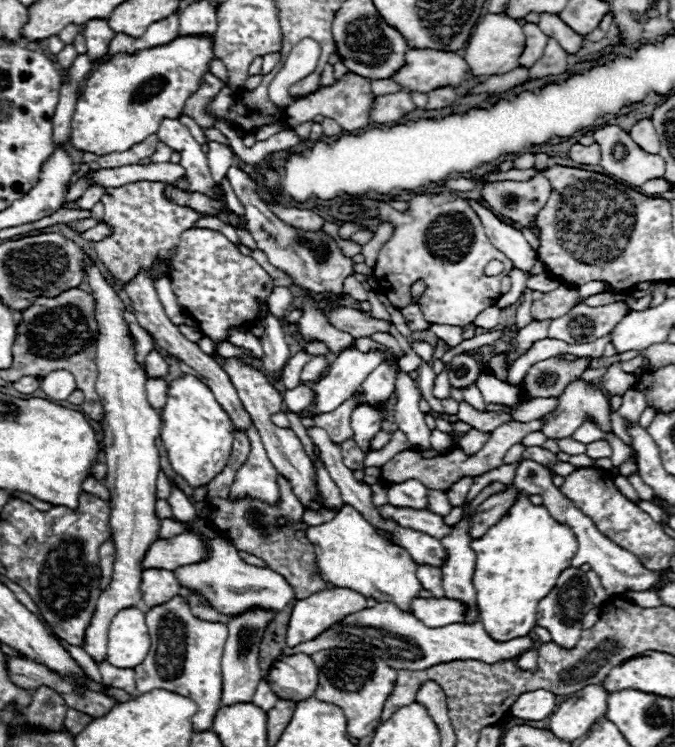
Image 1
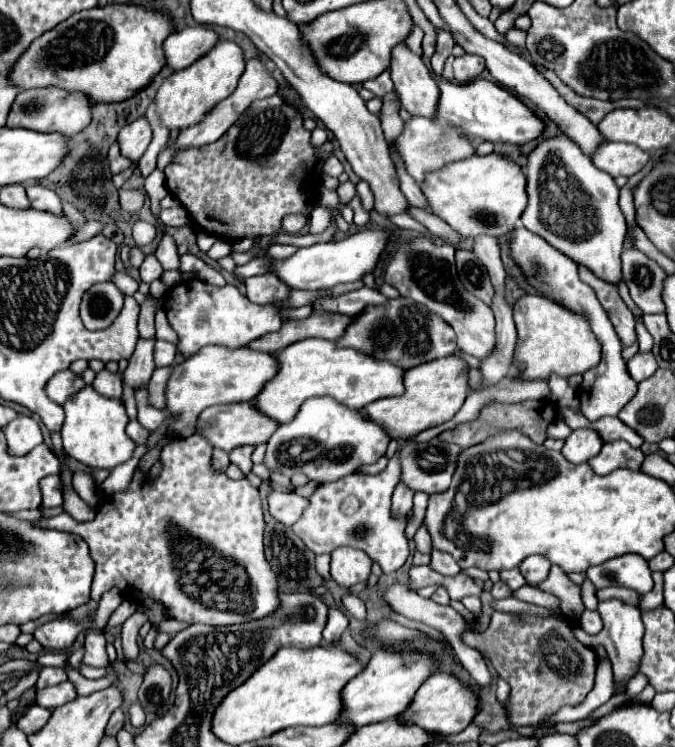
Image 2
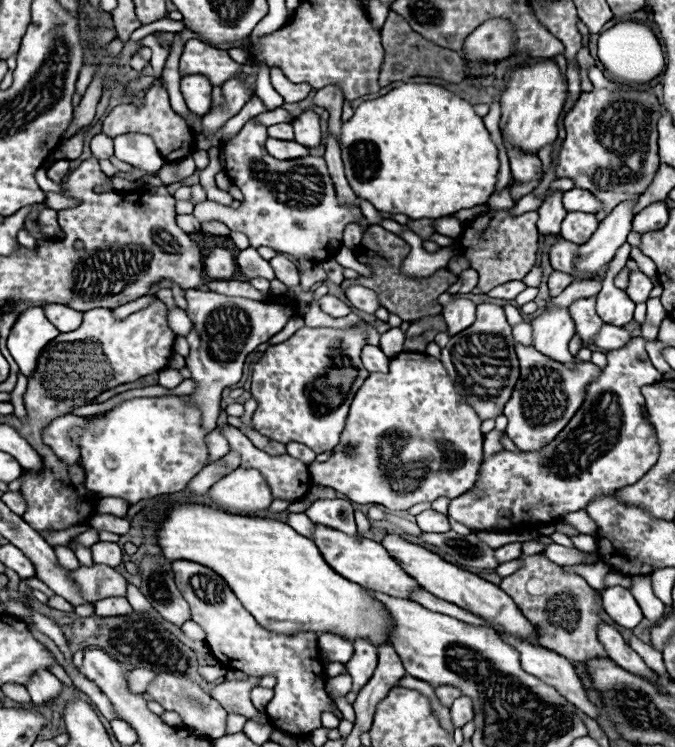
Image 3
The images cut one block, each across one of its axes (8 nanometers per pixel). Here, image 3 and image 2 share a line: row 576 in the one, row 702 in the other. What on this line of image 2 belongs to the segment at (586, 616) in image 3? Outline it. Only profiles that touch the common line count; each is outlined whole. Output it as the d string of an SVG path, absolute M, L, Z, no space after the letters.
M494 612L492 622L482 632L466 634L468 646L482 652L492 662L498 676L510 684L506 718L512 726L536 726L548 720L562 706L578 706L594 686L598 656L574 636L572 620L536 614Z

